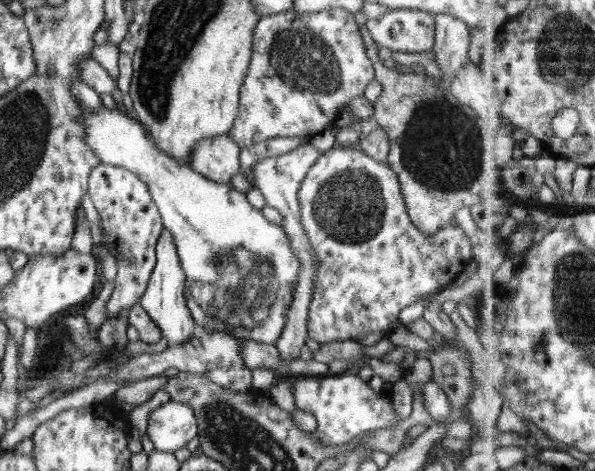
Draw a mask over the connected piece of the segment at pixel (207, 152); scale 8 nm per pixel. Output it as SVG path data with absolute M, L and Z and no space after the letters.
M228 134L212 136L194 146L189 165L212 181L230 182L231 177L240 171L240 150Z

